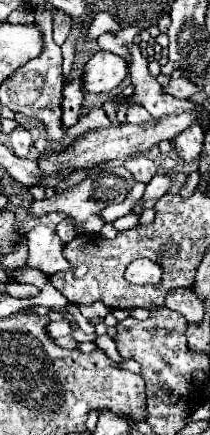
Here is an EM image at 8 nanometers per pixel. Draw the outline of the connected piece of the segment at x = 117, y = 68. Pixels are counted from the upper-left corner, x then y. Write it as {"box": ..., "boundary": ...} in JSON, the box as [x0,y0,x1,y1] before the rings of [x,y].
{"box":[81,51,127,93],"boundary":[[[97,51],[83,67],[81,75],[83,91],[109,93],[115,87],[119,87],[125,77],[127,77],[127,63],[123,57],[109,51]]]}

